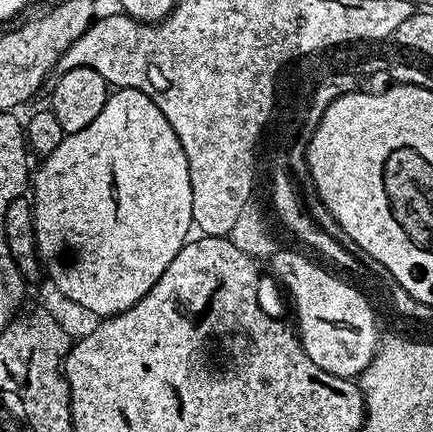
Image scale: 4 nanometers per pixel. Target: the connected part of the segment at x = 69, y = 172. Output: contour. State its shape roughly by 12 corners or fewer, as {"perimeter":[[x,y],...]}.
{"perimeter":[[109,93],[30,178],[36,250],[122,313],[194,230],[186,152]]}

